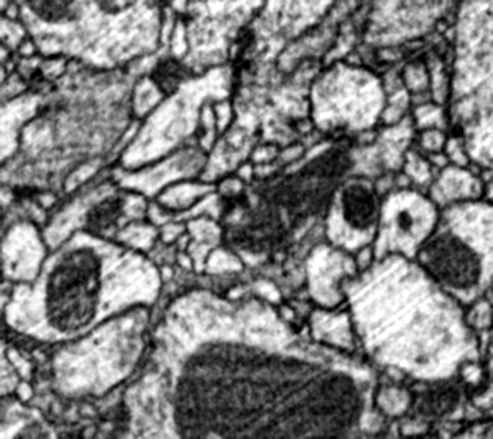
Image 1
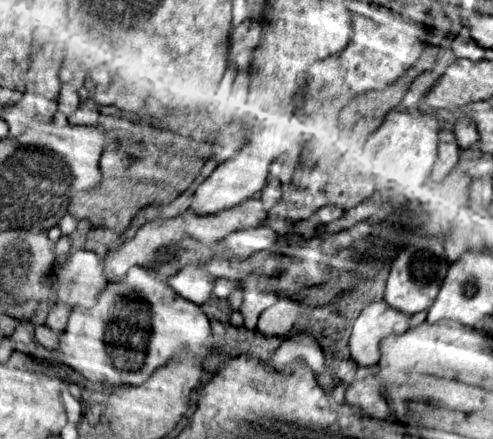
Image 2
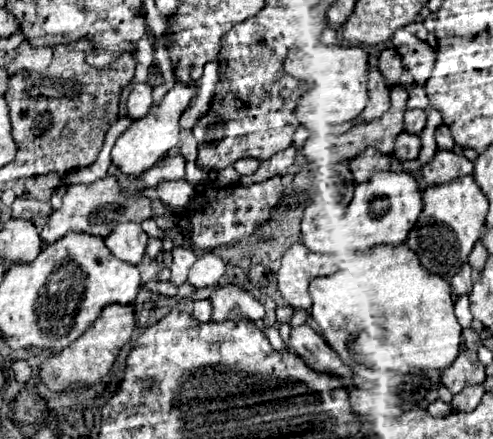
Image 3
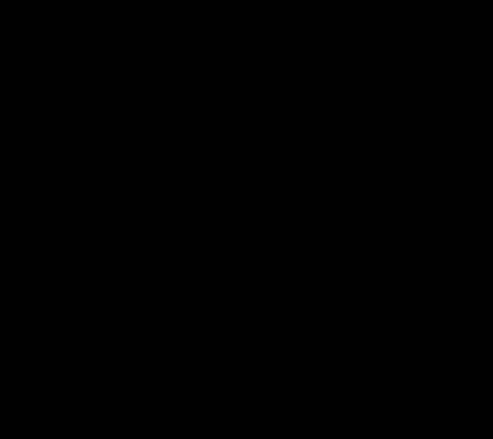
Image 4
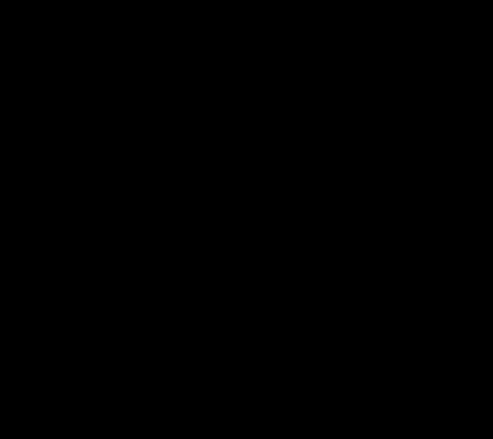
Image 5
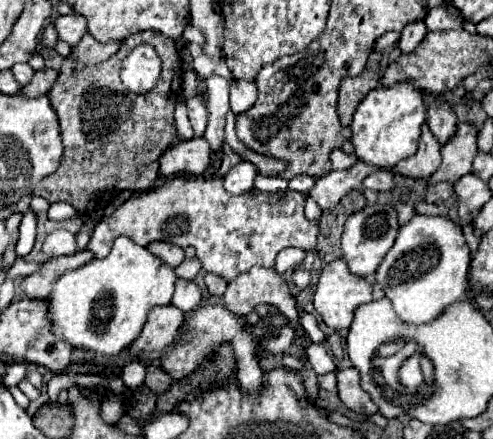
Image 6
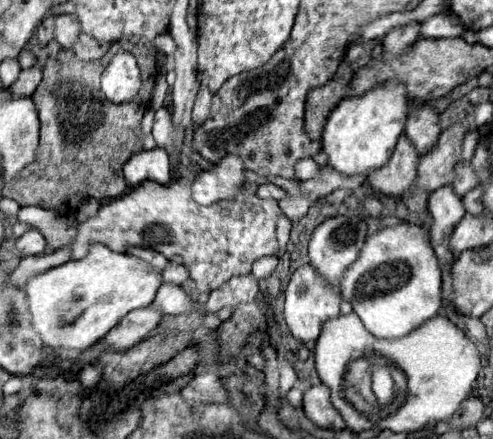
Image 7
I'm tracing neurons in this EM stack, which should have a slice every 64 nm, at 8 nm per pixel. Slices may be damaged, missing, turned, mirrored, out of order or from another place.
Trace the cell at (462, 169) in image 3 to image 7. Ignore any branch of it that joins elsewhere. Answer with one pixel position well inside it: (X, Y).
(473, 232)

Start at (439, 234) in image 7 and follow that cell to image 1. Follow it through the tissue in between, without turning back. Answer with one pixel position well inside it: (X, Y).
(419, 170)

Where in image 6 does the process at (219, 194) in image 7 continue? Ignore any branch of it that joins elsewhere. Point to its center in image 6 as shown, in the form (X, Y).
(240, 179)

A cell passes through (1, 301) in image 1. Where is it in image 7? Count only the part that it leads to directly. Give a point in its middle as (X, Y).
(32, 267)

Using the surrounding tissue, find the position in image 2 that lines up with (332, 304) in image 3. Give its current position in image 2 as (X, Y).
(397, 361)

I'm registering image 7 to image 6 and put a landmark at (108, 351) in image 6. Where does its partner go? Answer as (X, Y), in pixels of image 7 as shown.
(68, 354)

